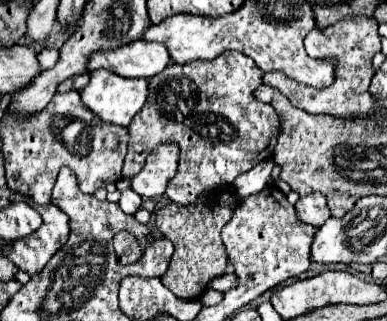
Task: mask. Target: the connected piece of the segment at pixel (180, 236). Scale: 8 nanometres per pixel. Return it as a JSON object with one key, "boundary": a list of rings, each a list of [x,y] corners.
{"boundary":[[[218,189],[214,195],[204,195],[196,199],[196,205],[164,205],[156,211],[156,229],[174,245],[174,255],[162,283],[180,299],[198,299],[206,291],[214,277],[226,273],[226,251],[220,239],[220,229],[232,217],[238,205],[236,193],[230,189]]]}

